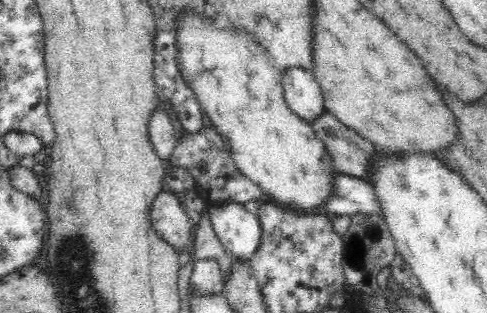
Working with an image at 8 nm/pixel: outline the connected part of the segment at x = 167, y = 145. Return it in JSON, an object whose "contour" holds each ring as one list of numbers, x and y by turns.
{"contour":[[162,110,152,113,150,124,150,143,155,153,162,159,169,158,177,146,173,122]]}

